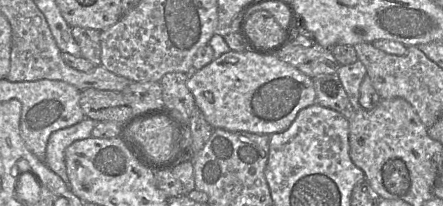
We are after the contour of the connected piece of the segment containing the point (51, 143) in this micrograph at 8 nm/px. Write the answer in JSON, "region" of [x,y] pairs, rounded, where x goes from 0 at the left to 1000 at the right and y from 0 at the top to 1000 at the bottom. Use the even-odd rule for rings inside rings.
{"region":[[[190,573],[178,597],[117,646],[108,675],[99,791],[153,903],[147,728],[169,684],[208,665],[208,631],[223,587]]]}

